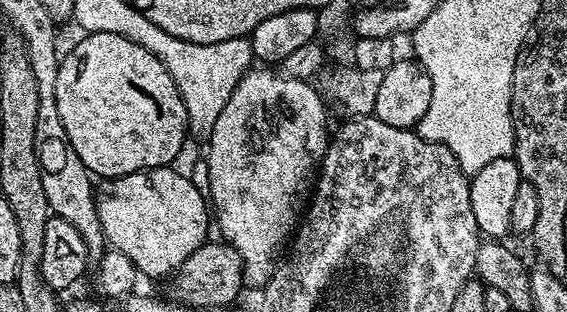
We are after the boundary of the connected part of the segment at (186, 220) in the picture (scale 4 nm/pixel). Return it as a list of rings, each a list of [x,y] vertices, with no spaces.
[[[173,165],[157,166],[151,170],[141,170],[111,178],[105,183],[106,191],[97,195],[98,215],[107,243],[113,249],[124,252],[128,260],[138,269],[139,275],[150,278],[166,278],[177,275],[178,269],[208,241],[209,230],[212,230],[212,210],[208,205],[207,195],[196,188],[193,177],[174,170]]]

